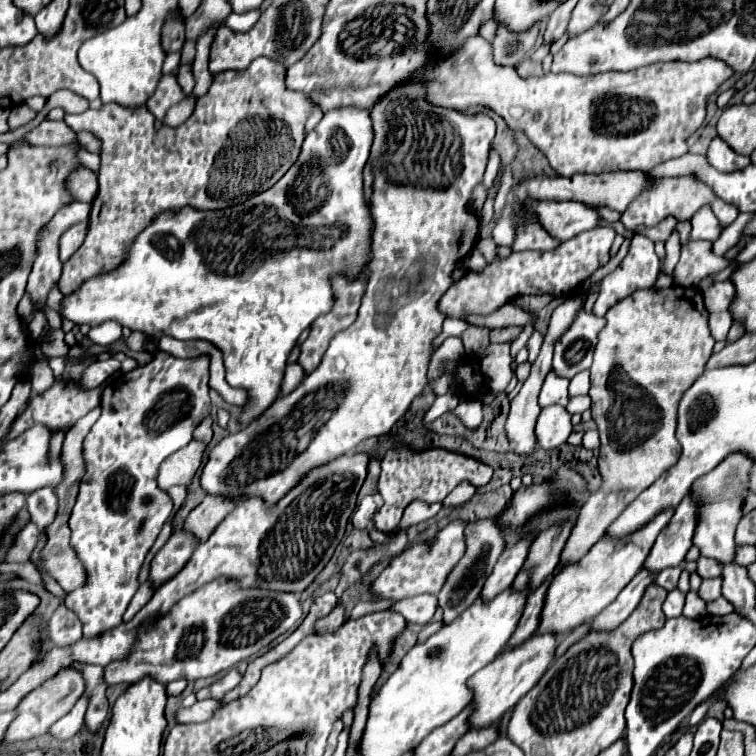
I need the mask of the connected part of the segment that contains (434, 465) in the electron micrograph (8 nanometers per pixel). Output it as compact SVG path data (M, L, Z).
M397 446L397 448L387 452L381 466L383 466L383 472L381 472L381 478L379 478L379 494L383 496L385 504L375 512L375 526L381 532L389 532L399 524L401 514L411 500L419 498L427 504L443 502L445 496L455 486L459 486L461 482L471 482L475 488L481 488L481 486L489 484L489 480L493 476L491 466L481 464L473 458L453 454L453 452L447 452L447 450L437 450L437 448L435 450L413 452L411 448Z

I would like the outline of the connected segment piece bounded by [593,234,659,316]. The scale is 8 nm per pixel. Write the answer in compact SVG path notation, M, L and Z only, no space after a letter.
M641 234L631 238L627 256L621 260L615 272L603 278L601 294L593 306L595 316L605 316L607 310L619 300L631 296L635 290L651 288L657 280L657 254L653 242Z

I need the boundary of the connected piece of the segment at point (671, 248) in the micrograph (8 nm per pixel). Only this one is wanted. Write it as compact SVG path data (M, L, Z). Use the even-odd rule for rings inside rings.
M675 229L665 243L666 260L662 270L663 274L673 277L673 271L680 258L681 243L680 237Z

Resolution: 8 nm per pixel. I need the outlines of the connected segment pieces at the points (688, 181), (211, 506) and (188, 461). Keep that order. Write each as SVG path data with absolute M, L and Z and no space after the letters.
M677 176L677 178L659 178L655 182L651 182L651 186L647 186L629 206L627 210L623 212L621 216L621 222L623 226L629 230L629 232L637 232L637 228L643 224L645 228L651 228L655 224L659 224L663 218L667 216L673 216L677 222L685 222L685 220L691 220L693 214L703 208L705 204L711 206L713 214L719 218L719 222L723 226L729 226L737 216L739 216L739 210L733 206L733 204L727 204L723 202L721 198L715 196L715 192L705 184L701 182L699 178L695 176Z
M207 494L205 500L187 516L183 528L191 530L199 542L205 542L209 534L215 530L215 526L235 508L235 498L223 498L223 496L211 496Z
M192 440L185 448L171 454L171 458L167 458L159 468L157 484L159 486L177 486L177 484L189 486L201 466L205 448L206 445L202 442Z

